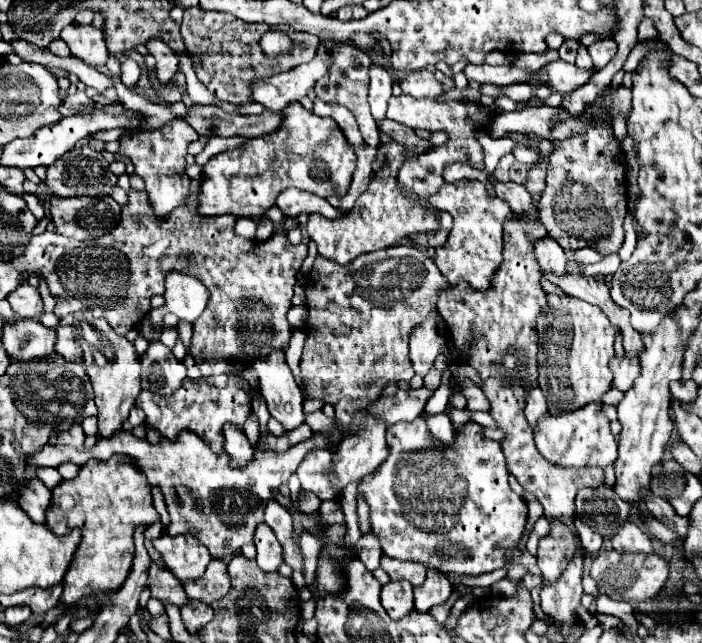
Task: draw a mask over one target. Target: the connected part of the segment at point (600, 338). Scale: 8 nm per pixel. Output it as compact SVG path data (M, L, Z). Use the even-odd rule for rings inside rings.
M548 295L548 309L544 311L542 317L538 317L538 359L558 359L556 365L538 365L538 383L540 389L544 391L546 399L550 403L564 403L560 399L564 393L572 399L566 399L564 405L568 407L584 407L592 401L600 401L602 395L612 387L612 371L608 367L610 359L614 357L614 337L616 337L616 327L608 321L608 317L602 313L600 307L590 305L582 299L570 297L570 295Z

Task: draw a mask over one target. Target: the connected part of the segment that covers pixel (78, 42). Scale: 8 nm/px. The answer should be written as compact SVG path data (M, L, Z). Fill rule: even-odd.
M70 23L62 29L60 39L66 41L72 55L84 59L90 65L104 65L108 57L108 49L104 43L104 35L100 29L92 25L76 25Z

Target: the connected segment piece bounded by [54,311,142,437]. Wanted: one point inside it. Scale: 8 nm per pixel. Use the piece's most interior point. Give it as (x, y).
(114, 367)

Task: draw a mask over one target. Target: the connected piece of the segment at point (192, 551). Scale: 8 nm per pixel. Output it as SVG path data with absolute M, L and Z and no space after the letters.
M162 535L154 539L152 545L162 553L164 563L182 583L188 579L200 579L206 565L212 561L210 551L192 535Z

